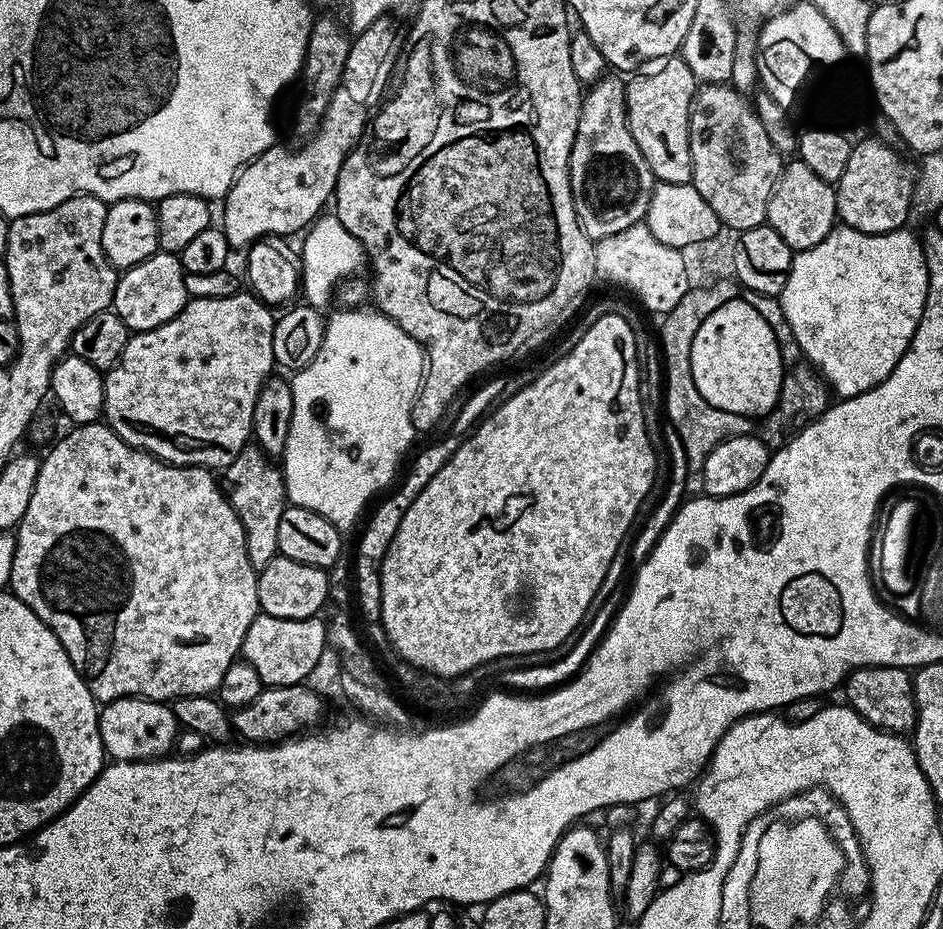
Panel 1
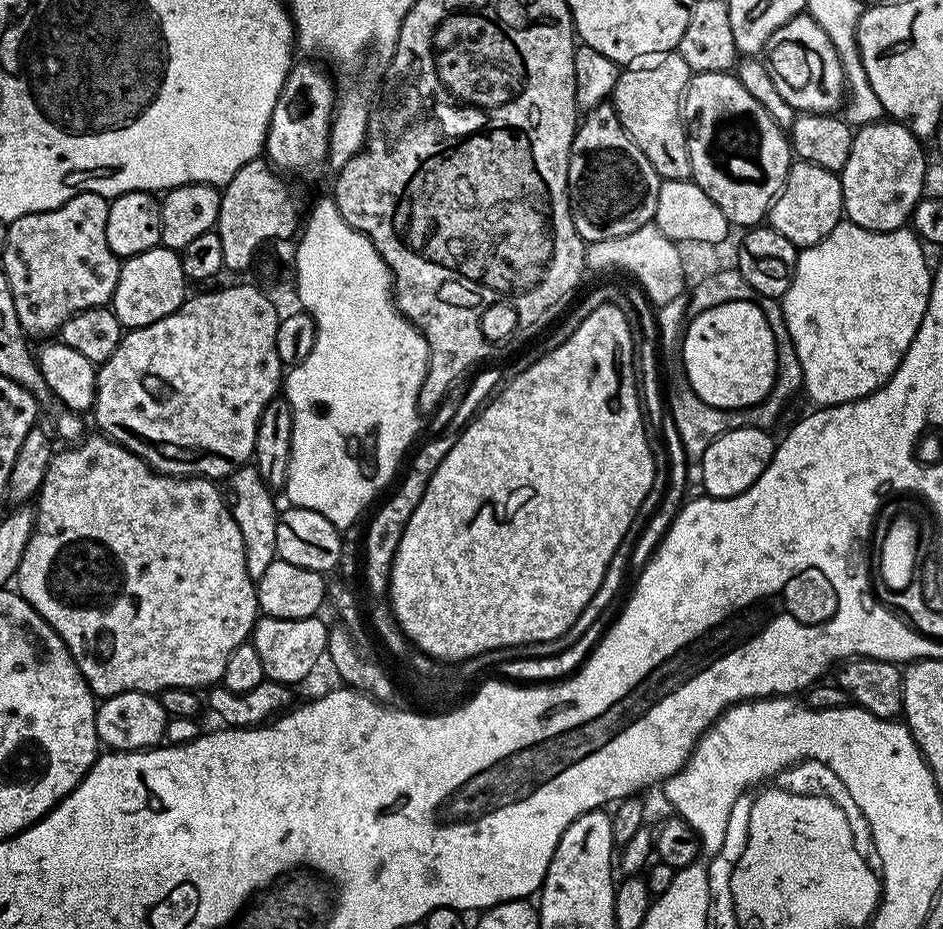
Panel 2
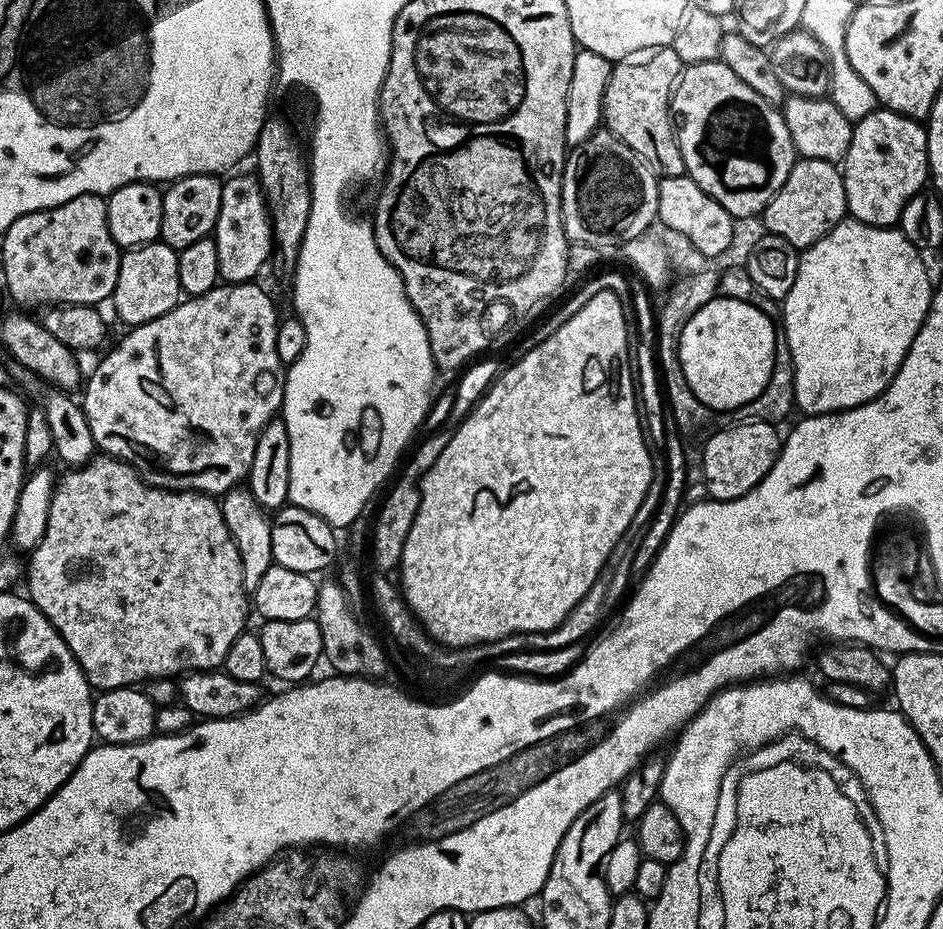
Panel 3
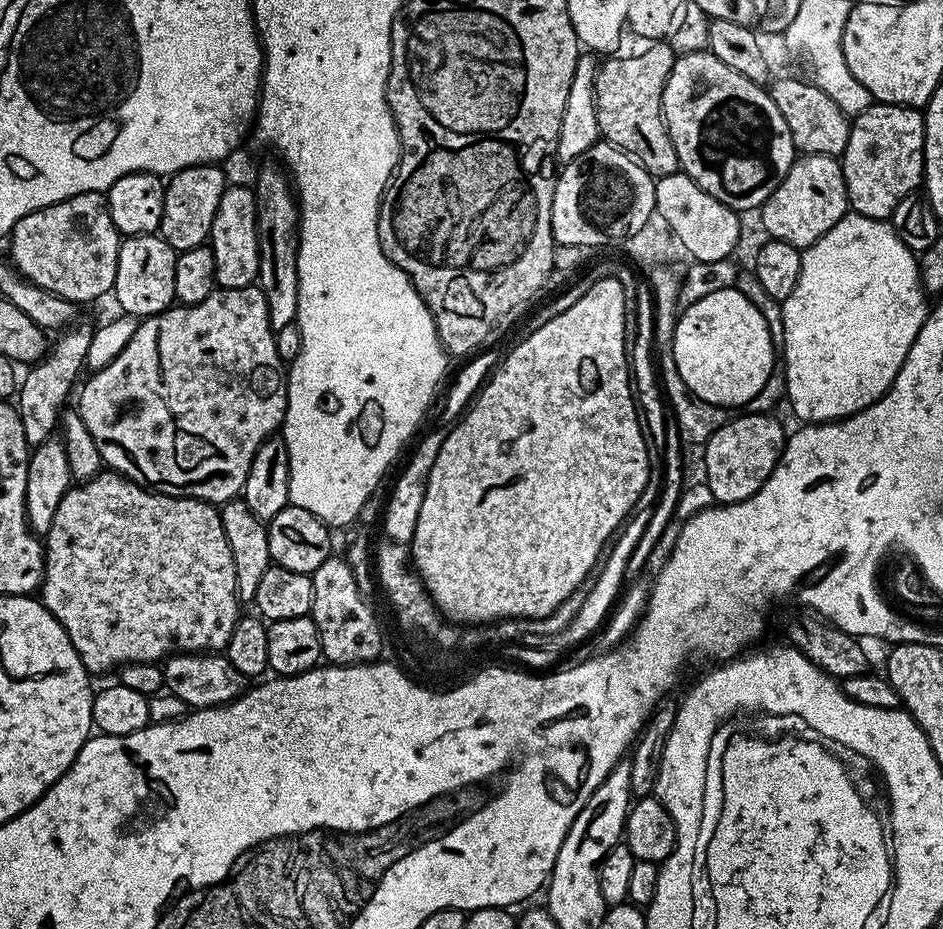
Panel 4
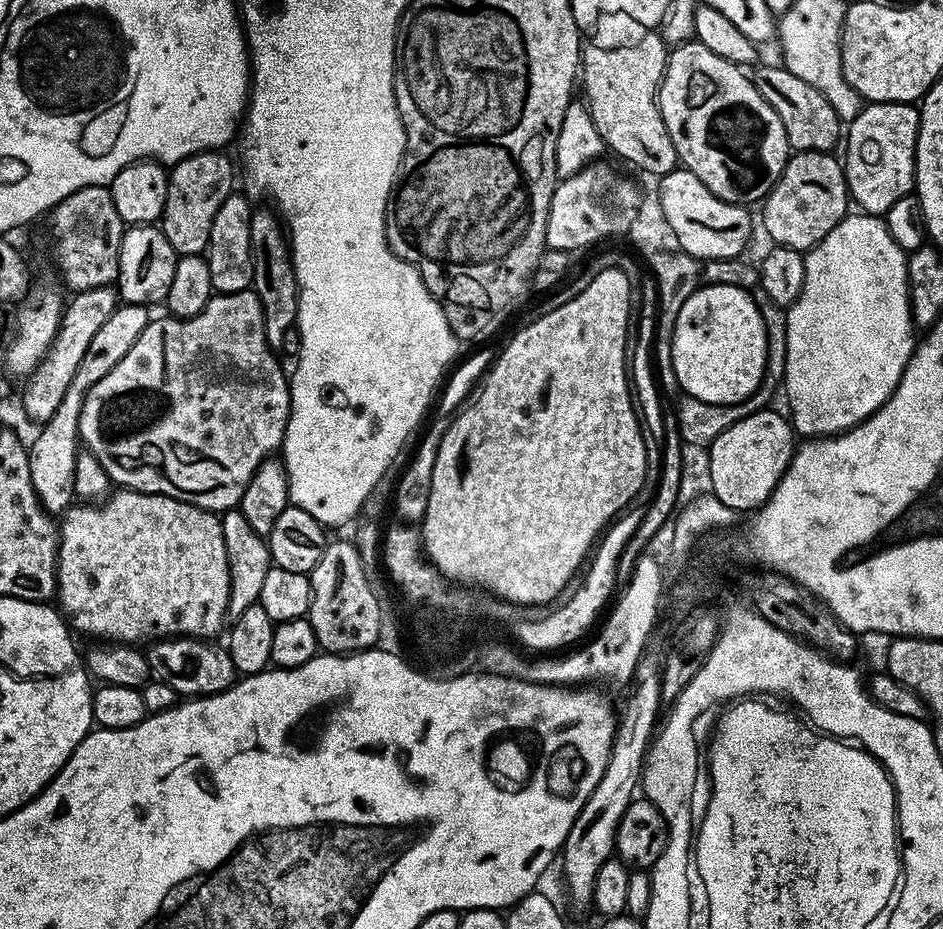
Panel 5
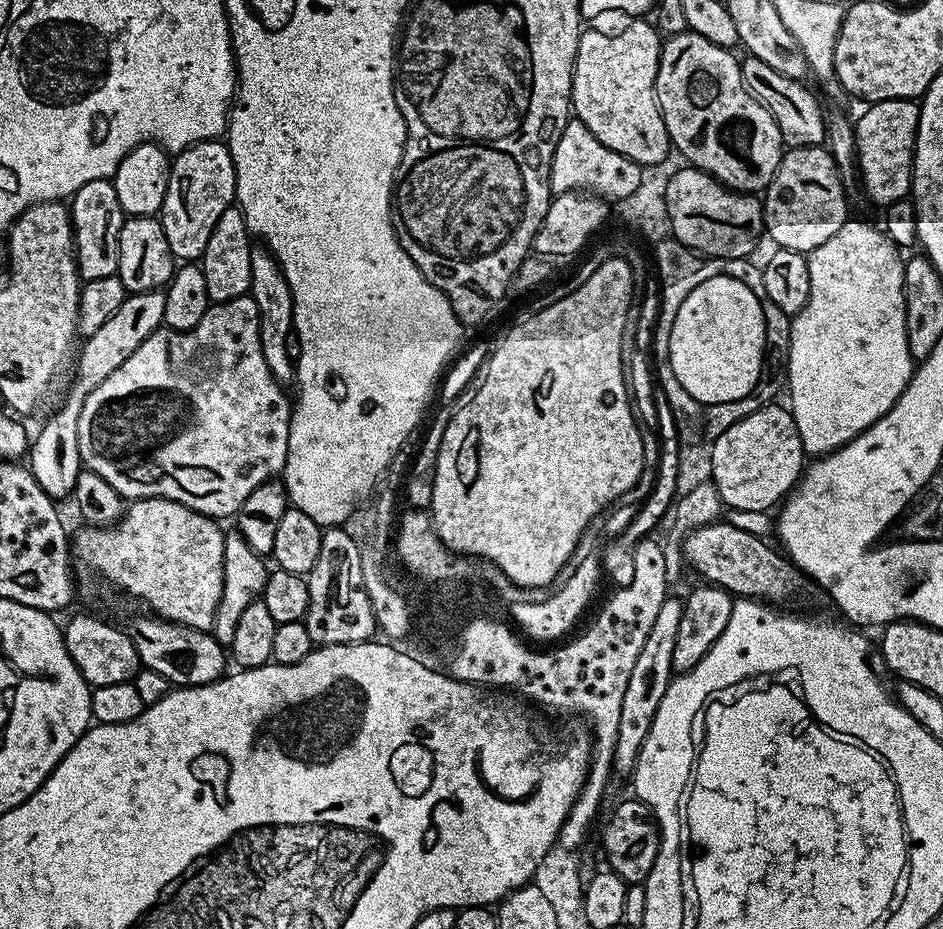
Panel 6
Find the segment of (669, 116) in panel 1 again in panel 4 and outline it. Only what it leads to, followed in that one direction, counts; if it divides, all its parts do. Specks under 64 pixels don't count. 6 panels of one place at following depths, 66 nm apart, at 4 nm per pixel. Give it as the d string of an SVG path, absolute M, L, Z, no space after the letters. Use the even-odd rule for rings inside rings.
M652 42L637 56L613 55L596 73L596 109L601 137L637 160L654 178L669 176L680 168L664 122L662 94L677 54L668 42ZM613 59L613 60L612 60Z

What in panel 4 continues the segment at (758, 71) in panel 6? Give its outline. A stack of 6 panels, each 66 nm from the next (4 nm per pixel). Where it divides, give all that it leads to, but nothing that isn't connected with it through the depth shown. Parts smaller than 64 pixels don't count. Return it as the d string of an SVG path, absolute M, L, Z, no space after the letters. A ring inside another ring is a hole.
M784 76L781 80L773 79L770 84L772 101L776 103L778 110L782 110L786 126L790 126L790 138L797 153L805 156L843 157L846 142L850 138L850 117L838 110L836 103L827 94L822 94L818 85L804 80Z

